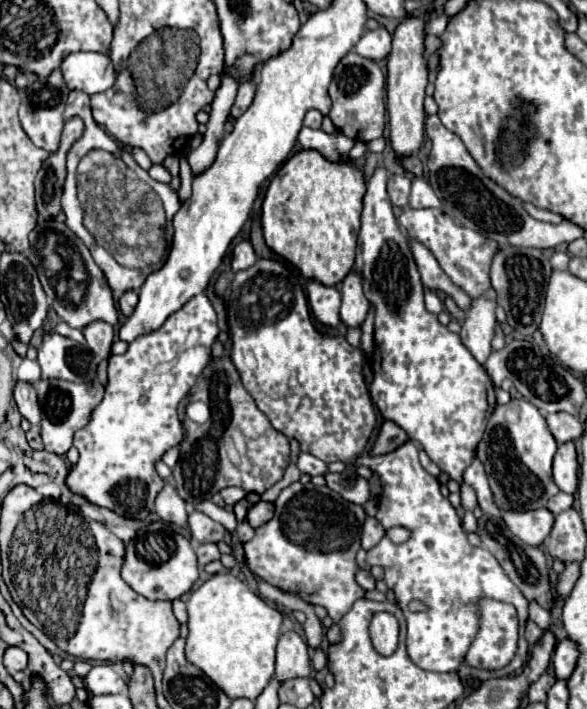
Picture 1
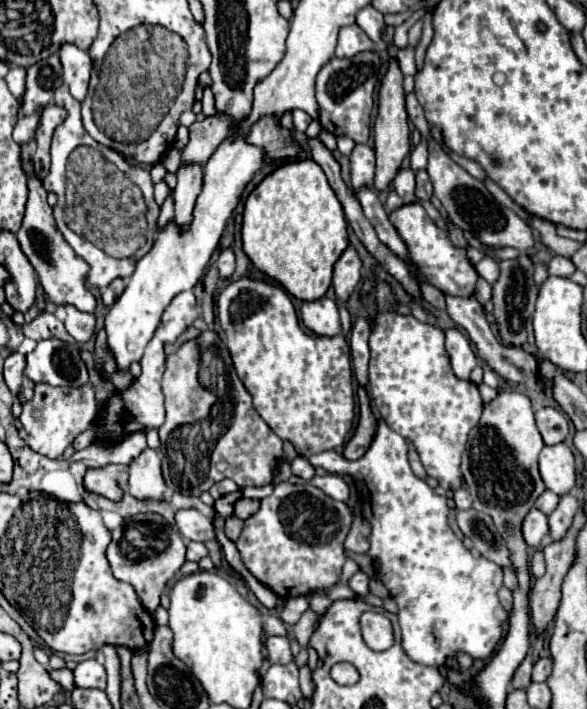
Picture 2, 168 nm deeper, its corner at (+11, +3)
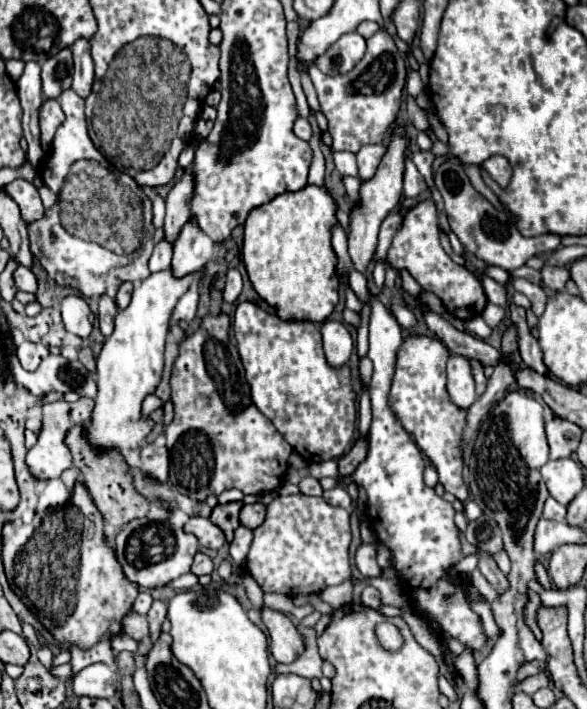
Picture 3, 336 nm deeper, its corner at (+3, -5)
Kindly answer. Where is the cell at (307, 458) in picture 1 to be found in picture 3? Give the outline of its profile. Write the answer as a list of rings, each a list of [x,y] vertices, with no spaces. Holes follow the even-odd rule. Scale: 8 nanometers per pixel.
[[[304,475],[302,481],[298,483],[298,487],[300,487],[300,491],[302,491],[304,495],[322,495],[322,487],[320,487],[318,479],[314,479],[314,477],[310,477],[310,475]]]

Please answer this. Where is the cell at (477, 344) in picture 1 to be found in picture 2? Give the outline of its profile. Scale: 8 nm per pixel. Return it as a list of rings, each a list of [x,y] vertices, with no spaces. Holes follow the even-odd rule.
[[[448,329],[446,331],[446,353],[450,357],[450,367],[454,375],[460,377],[462,381],[468,381],[470,371],[474,369],[474,365],[478,365],[478,359],[466,335],[460,333],[458,329]]]

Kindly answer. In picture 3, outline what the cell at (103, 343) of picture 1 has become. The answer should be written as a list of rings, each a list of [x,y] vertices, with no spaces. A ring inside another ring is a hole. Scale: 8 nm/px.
[[[70,295],[62,301],[62,321],[66,329],[78,335],[80,339],[88,339],[92,333],[92,323],[88,315],[90,315],[90,307],[82,297]]]

